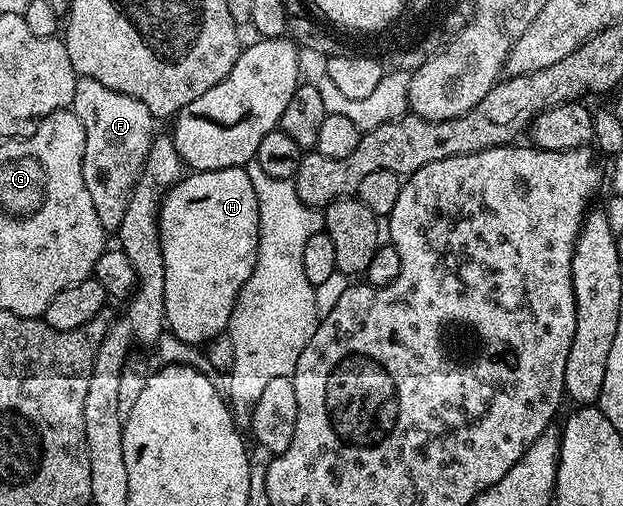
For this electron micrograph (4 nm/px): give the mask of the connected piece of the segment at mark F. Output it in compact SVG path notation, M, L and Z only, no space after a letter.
M78 78L75 85L71 110L75 117L79 117L85 134L81 172L83 182L87 184L87 193L91 193L99 225L103 225L106 232L116 232L123 225L127 201L131 201L131 193L145 168L145 158L149 156L149 147L153 144L153 114L143 101L127 97L127 93L115 93L115 89L107 89L107 85L99 85L99 81L94 79L82 78Z

